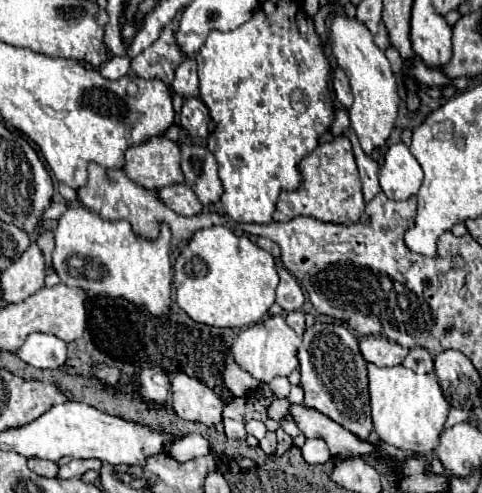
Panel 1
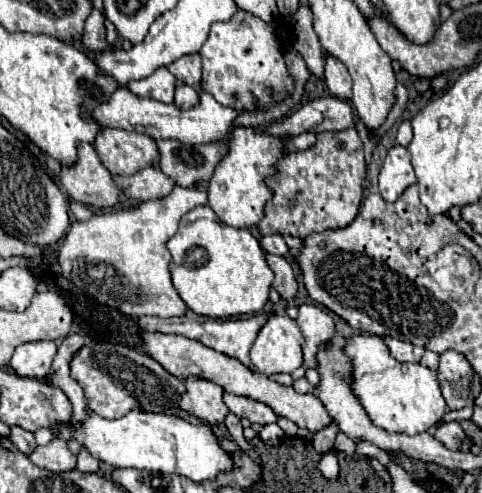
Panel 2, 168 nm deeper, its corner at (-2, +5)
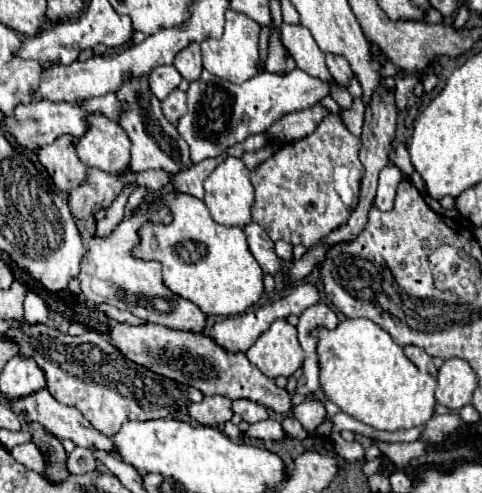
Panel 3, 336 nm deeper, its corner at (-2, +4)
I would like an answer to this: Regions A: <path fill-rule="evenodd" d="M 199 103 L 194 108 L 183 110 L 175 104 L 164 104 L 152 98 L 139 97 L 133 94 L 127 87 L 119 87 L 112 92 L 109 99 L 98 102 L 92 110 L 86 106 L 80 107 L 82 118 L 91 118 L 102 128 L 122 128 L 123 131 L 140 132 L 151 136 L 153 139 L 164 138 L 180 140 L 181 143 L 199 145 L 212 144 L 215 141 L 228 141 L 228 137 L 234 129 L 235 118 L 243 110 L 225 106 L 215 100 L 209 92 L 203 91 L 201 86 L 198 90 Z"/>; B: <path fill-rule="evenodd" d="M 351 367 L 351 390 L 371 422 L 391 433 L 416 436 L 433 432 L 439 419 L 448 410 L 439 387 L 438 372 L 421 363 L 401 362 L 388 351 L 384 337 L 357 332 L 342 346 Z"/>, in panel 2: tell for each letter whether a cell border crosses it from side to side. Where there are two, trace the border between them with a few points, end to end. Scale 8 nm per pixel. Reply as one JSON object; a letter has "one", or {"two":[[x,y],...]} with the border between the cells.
{"A":"one","B":"one"}

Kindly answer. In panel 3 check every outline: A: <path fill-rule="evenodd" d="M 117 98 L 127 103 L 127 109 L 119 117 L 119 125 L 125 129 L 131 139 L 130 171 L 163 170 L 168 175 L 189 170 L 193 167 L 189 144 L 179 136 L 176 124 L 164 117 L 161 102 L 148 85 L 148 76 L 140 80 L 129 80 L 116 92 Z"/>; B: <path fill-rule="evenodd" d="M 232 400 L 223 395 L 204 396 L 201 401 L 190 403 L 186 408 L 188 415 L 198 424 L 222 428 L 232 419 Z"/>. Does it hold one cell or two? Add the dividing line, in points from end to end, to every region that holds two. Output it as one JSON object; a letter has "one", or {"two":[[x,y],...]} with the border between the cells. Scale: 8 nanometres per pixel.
{"A":"one","B":"one"}

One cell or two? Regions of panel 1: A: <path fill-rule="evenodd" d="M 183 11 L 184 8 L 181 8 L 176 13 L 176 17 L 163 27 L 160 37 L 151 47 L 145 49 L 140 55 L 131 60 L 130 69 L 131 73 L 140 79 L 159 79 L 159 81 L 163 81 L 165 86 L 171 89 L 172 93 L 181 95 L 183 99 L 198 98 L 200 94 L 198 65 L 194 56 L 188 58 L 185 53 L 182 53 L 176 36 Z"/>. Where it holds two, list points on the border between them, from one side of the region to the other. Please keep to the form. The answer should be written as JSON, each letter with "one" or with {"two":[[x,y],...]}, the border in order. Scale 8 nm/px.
{"A":{"two":[[187,57],[174,70],[174,76],[170,83],[171,88]]}}

